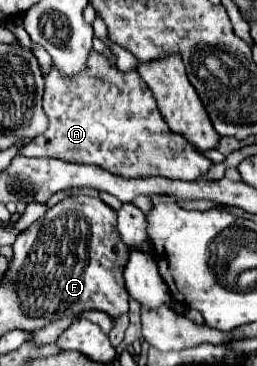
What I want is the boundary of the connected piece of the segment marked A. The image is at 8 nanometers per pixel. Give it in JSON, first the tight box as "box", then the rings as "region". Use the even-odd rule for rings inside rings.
{"box":[19,50,213,180],"region":[[[95,50],[89,52],[85,70],[73,78],[51,68],[45,80],[43,110],[49,126],[19,154],[35,158],[57,158],[73,164],[93,164],[123,178],[181,178],[197,180],[213,162],[195,152],[179,134],[171,134],[157,102],[137,70],[119,72],[115,62]]]}

